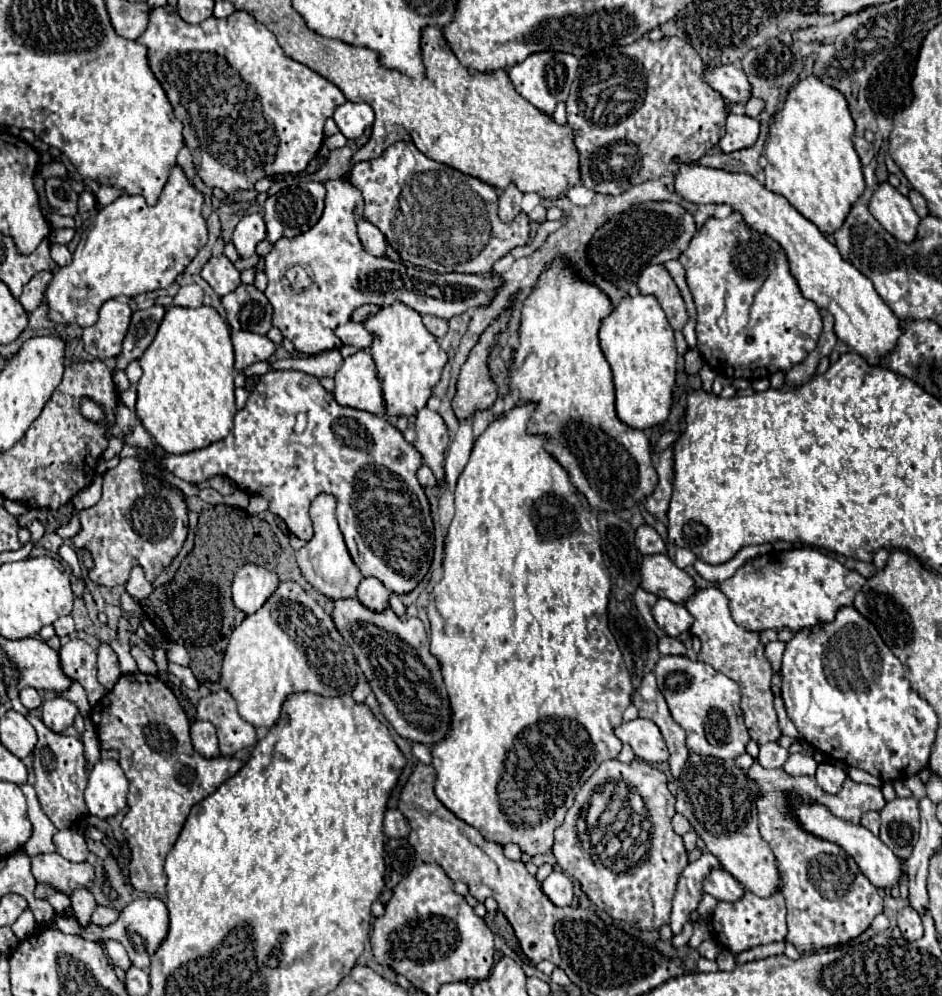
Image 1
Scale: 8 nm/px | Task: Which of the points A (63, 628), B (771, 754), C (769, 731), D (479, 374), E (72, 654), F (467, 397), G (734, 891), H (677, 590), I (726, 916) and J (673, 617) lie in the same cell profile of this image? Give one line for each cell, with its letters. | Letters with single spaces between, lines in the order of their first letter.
A
B
C
D F
E
G
H
I
J

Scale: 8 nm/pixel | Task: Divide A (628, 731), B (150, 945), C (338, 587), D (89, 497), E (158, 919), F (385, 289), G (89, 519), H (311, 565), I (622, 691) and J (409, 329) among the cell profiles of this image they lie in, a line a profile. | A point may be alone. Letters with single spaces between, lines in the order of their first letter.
A
B E
C H
D
F
G
I
J

